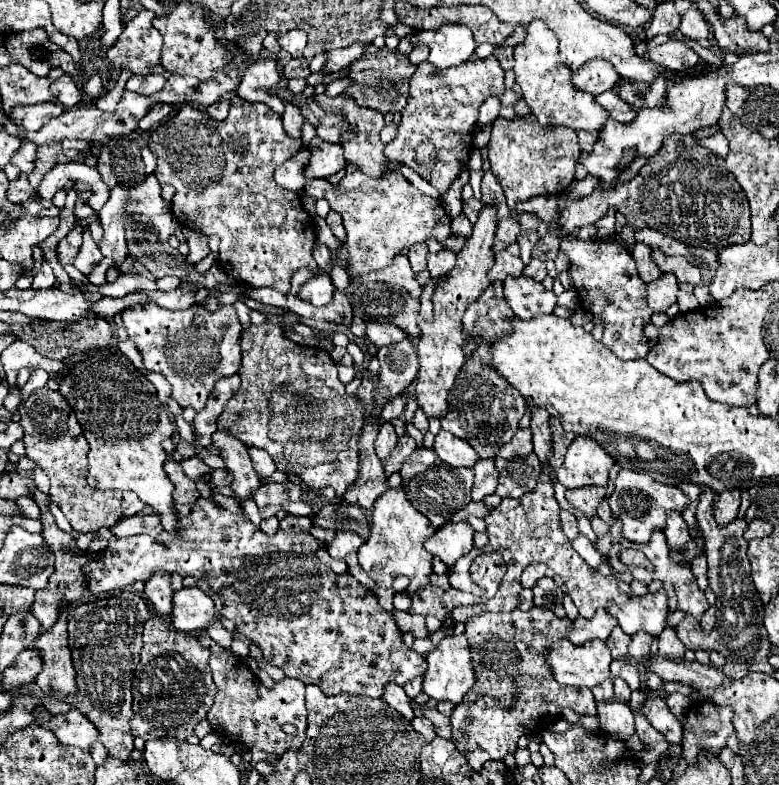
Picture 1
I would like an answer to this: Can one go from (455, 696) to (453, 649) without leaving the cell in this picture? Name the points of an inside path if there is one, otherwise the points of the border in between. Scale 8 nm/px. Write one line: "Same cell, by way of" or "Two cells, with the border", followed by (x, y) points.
Same cell, by way of (454, 673)

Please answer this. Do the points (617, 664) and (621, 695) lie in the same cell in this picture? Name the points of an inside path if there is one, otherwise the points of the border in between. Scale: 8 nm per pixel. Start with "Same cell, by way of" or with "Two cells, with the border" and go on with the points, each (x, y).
Two cells, with the border (613, 678), (621, 677), (635, 691)

